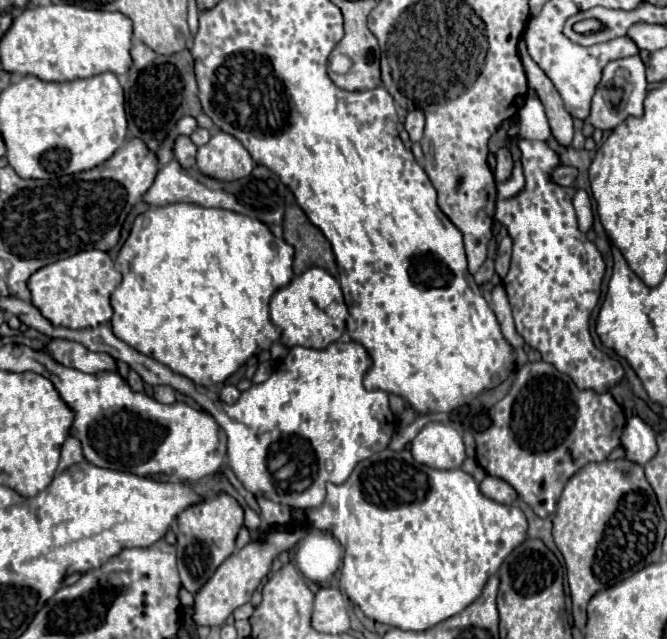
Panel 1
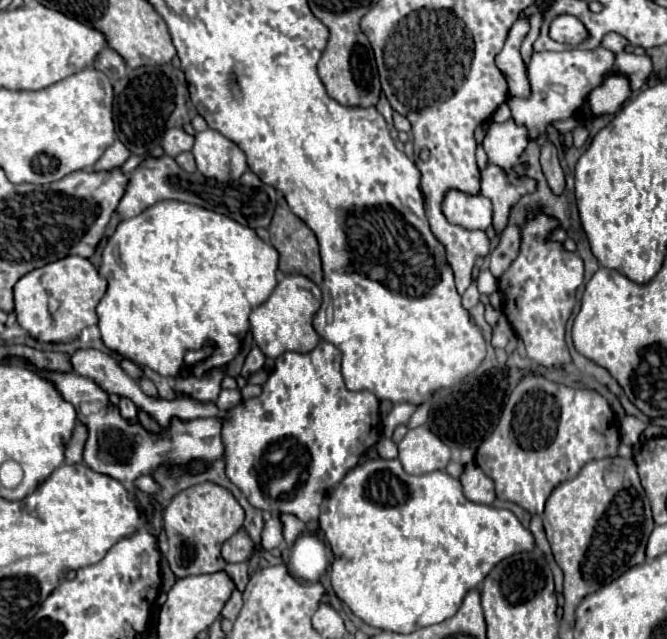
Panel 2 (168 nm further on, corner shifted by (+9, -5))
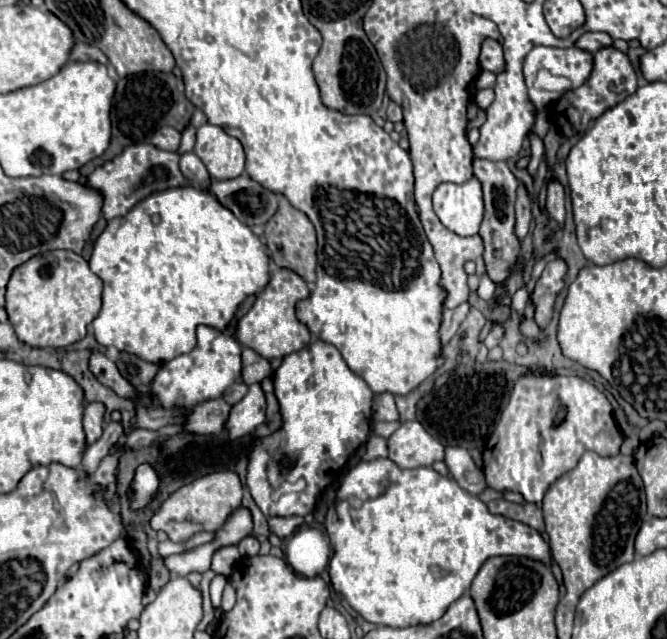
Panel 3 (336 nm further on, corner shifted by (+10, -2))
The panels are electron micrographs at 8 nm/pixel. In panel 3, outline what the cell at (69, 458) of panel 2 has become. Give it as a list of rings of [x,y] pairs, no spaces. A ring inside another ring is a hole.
[[[88,404],[84,410],[84,434],[86,434],[86,446],[94,444],[102,434],[102,420],[104,420],[104,406],[100,404]]]

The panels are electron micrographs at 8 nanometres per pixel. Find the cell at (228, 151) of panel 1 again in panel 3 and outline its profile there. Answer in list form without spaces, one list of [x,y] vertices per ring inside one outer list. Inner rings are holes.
[[[204,124],[198,128],[194,154],[204,162],[208,174],[216,180],[230,180],[244,172],[242,144],[228,136],[220,126]]]

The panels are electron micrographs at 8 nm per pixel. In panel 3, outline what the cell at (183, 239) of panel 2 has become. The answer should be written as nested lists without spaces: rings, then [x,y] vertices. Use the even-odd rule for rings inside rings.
[[[186,186],[186,188],[172,188],[172,190],[150,194],[148,198],[140,200],[126,216],[110,220],[106,230],[100,234],[100,238],[94,244],[94,252],[92,252],[92,258],[90,258],[90,268],[104,282],[102,310],[92,322],[94,336],[96,336],[98,344],[102,344],[102,346],[116,346],[120,352],[136,354],[136,356],[140,356],[146,362],[152,362],[156,366],[160,366],[164,362],[170,362],[172,358],[176,358],[180,354],[188,354],[196,346],[196,326],[204,324],[204,326],[212,326],[212,328],[218,328],[218,330],[228,328],[228,324],[232,322],[232,318],[236,314],[236,308],[240,306],[240,302],[244,302],[248,296],[254,296],[254,294],[262,292],[268,286],[268,282],[270,282],[268,264],[270,264],[270,258],[268,258],[266,246],[260,242],[260,238],[244,222],[240,222],[228,208],[220,206],[216,202],[216,198],[212,198],[210,192],[206,192],[202,188]]]

